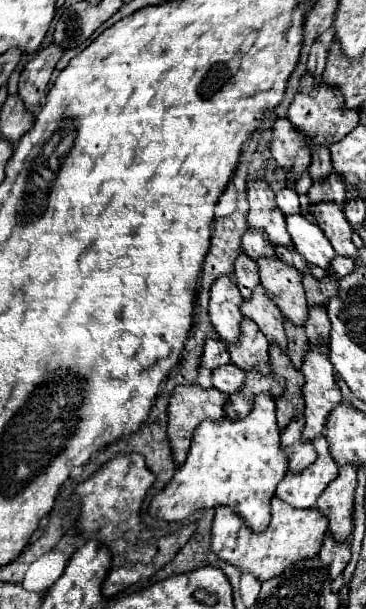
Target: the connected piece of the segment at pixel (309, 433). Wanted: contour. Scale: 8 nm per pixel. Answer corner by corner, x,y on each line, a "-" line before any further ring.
323,346
323,350
311,348
305,354
301,372
305,376
305,426
301,430
301,438
313,440
315,436
321,436
327,414
341,402
341,392
335,382
335,372
329,362
327,346

